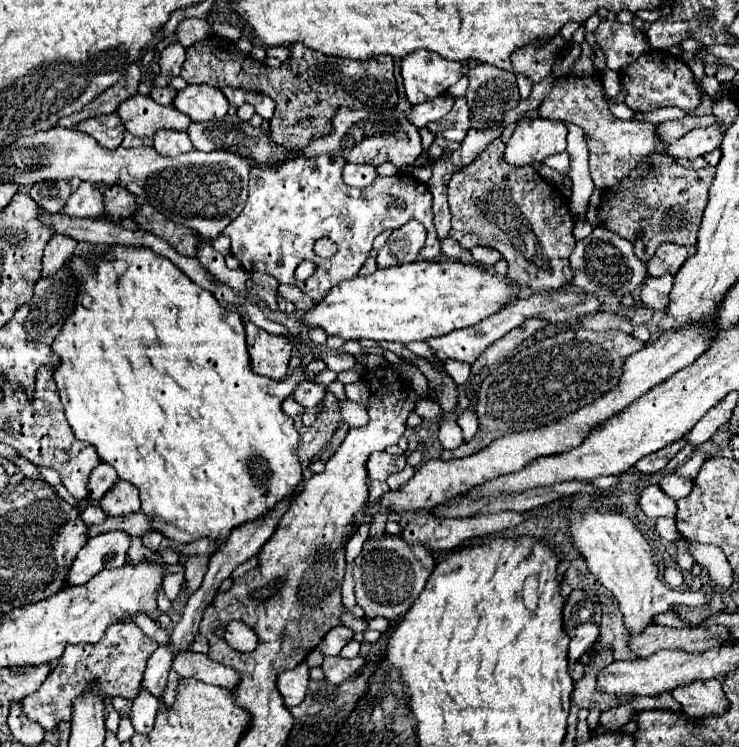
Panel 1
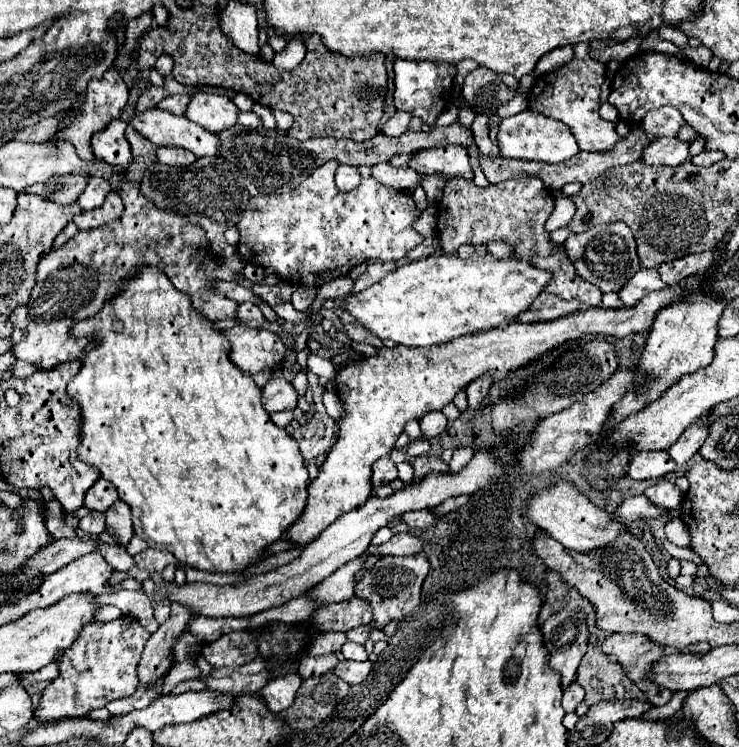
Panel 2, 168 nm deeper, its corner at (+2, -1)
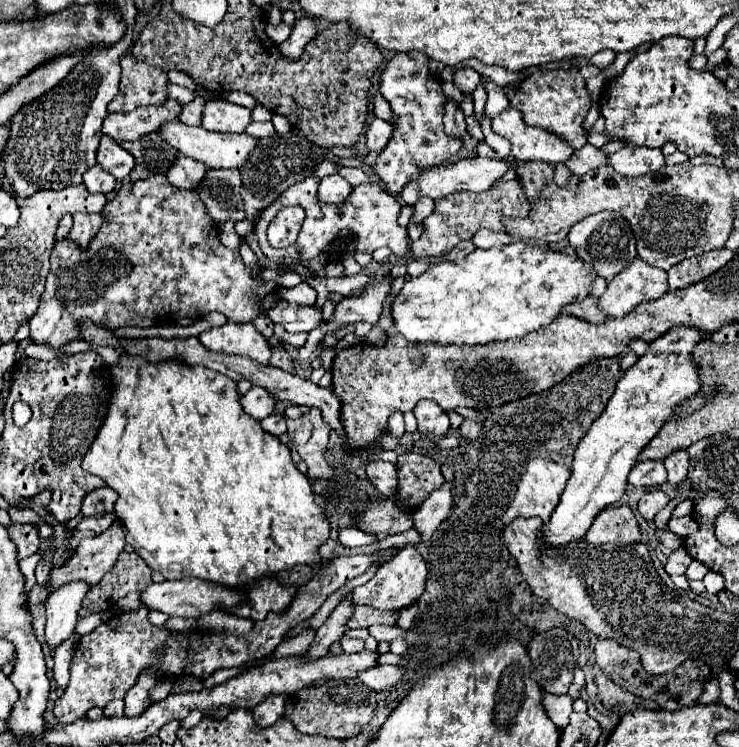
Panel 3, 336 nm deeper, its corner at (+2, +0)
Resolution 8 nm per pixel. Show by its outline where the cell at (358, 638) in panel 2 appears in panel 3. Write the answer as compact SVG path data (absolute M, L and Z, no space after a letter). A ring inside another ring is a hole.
M370 626L370 636L374 636L378 642L390 642L394 638L404 638L406 630L398 628L398 626Z

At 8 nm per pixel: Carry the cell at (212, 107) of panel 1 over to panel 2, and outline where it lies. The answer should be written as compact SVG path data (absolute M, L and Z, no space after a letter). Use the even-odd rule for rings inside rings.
M196 93L190 97L190 103L188 103L188 109L184 115L190 121L202 125L204 129L218 133L236 123L238 107L224 95Z

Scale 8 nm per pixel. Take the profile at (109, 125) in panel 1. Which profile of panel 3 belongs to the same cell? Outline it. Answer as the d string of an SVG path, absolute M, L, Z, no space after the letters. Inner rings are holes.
M104 136L100 138L96 158L98 158L98 164L102 164L104 170L108 170L116 180L126 180L130 170L134 168L132 154L128 154L122 146L116 146L116 142Z

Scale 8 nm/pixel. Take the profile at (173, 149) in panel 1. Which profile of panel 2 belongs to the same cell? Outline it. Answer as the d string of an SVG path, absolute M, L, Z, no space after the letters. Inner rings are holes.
M158 147L156 155L158 155L160 163L174 165L174 167L184 167L184 165L196 161L196 155L192 155L192 151L180 149L180 147Z

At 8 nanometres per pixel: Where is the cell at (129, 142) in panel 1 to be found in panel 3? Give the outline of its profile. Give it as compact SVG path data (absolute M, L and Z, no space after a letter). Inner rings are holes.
M146 134L136 142L122 142L122 148L128 150L136 160L130 180L148 178L152 174L166 174L180 154L158 134Z

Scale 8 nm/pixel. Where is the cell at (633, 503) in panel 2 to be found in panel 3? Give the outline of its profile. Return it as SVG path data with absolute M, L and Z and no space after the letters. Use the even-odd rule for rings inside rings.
M612 506L608 510L602 510L596 516L594 526L590 526L586 534L588 544L634 544L636 538L636 516L628 506Z

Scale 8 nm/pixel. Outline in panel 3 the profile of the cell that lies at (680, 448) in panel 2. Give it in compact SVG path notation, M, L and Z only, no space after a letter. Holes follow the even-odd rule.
M680 450L676 454L670 454L666 460L664 460L664 466L668 470L668 484L672 486L680 486L684 480L686 480L686 472L688 472L688 452L686 450Z

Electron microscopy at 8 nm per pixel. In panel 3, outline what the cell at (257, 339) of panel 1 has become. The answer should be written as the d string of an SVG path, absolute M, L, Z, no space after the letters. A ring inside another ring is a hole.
M226 322L220 328L204 330L198 340L212 352L228 352L248 356L252 360L268 364L272 350L266 338L254 328L254 324Z

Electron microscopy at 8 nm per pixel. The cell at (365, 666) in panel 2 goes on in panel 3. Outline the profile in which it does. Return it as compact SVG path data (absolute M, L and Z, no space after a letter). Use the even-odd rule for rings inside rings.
M374 666L358 676L366 686L374 690L390 690L404 678L404 670L400 666Z

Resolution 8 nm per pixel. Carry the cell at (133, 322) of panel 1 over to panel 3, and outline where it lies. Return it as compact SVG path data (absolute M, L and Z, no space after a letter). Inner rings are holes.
M120 354L120 358L122 362L118 366L104 370L104 376L112 378L112 386L116 386L116 394L112 394L112 406L108 410L108 418L104 420L104 426L100 428L100 434L96 436L96 442L92 442L92 446L88 448L88 454L84 456L84 470L102 478L106 486L118 492L114 514L126 532L126 542L152 570L160 572L166 580L196 576L200 580L208 580L208 582L244 592L246 600L230 610L230 614L238 618L250 618L256 622L256 620L264 620L268 612L276 612L276 614L286 612L288 604L292 604L298 590L294 586L282 584L276 578L276 574L282 570L290 570L296 564L318 566L322 562L318 548L330 536L328 516L324 514L324 508L314 496L310 480L296 468L290 456L290 450L282 446L276 436L264 434L260 422L244 414L240 406L240 394L236 392L236 382L228 382L228 378L220 378L220 374L202 366L194 366L194 368L180 366L180 362L158 362L156 366L148 366L148 362L140 362L140 358L128 358L128 354Z

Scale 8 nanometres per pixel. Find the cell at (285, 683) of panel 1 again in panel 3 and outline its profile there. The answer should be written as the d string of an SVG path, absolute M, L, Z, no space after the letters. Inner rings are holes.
M276 694L276 696L272 696L272 698L268 698L268 700L264 700L262 704L258 704L254 710L252 710L252 716L254 716L254 720L256 720L256 724L262 728L268 728L268 726L272 726L282 714L284 714L284 696L280 696L280 694Z

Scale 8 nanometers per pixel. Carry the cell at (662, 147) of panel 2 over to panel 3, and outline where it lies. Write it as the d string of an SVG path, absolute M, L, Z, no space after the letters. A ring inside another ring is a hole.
M622 148L608 156L608 166L612 166L622 176L642 176L654 172L664 166L662 150L648 150L648 148Z

